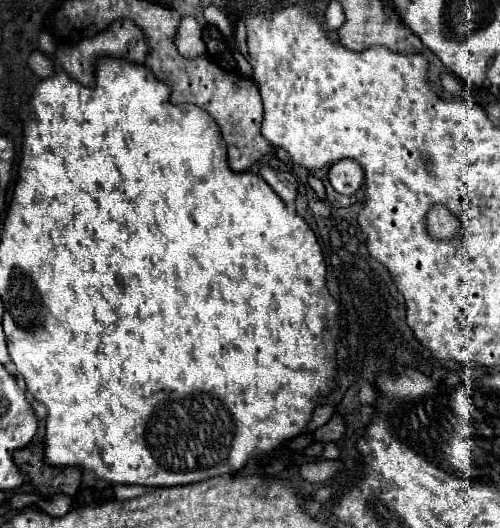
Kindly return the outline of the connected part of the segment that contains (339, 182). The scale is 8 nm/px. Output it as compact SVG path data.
M341 159L331 165L327 177L337 193L353 195L363 183L363 169L351 159Z

